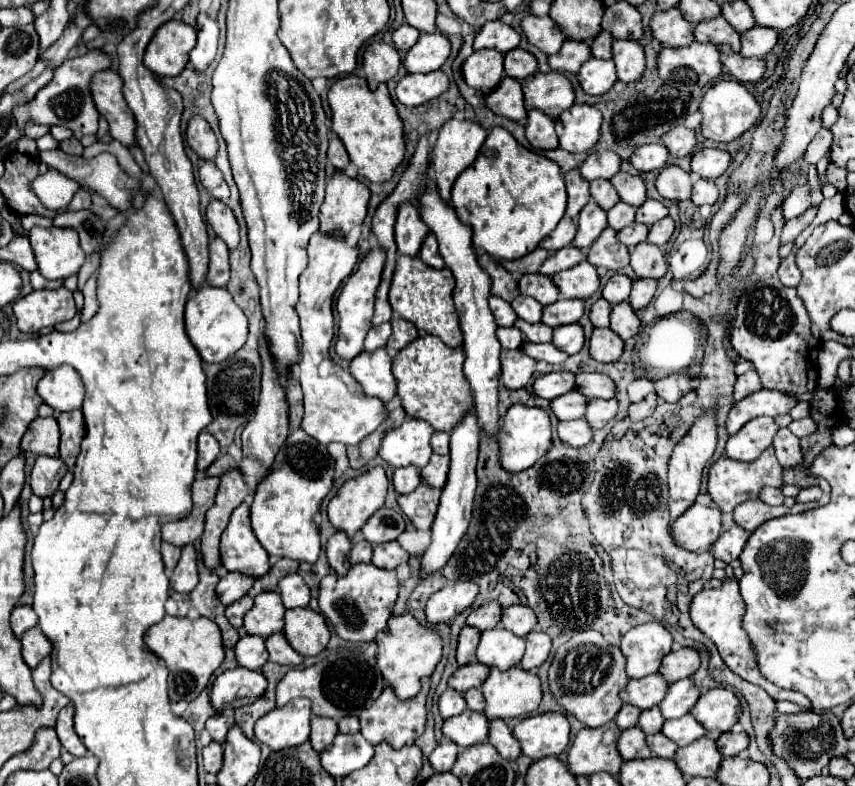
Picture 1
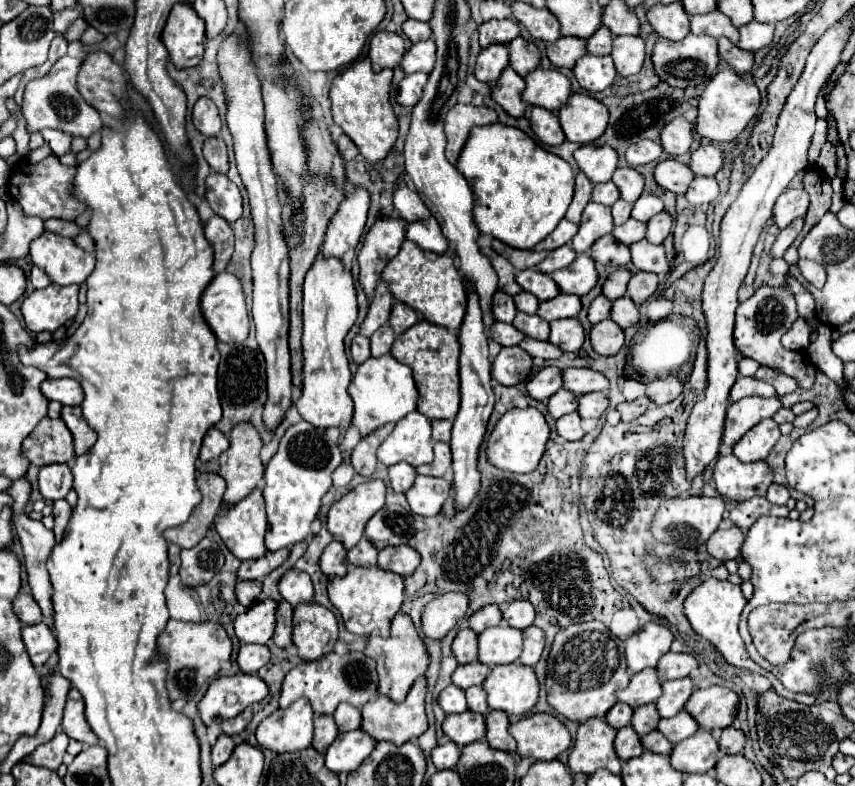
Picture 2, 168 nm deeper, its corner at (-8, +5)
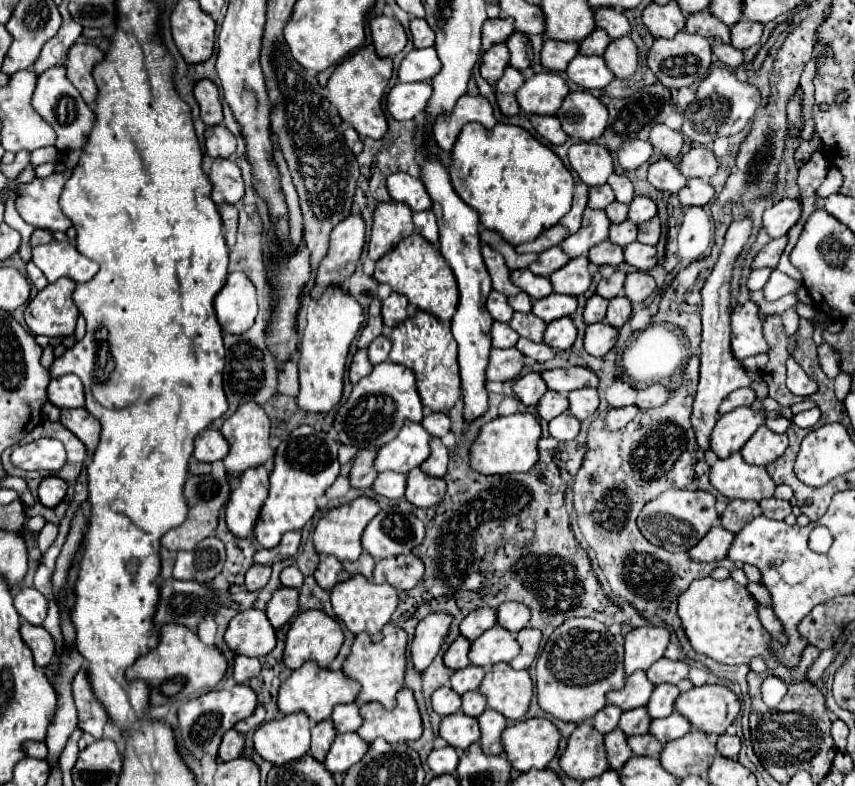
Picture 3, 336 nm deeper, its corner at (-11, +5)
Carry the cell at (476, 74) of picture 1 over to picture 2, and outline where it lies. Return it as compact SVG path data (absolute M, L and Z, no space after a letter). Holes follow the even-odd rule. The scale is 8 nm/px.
M492 44L488 48L484 48L478 58L476 58L476 66L474 66L474 76L488 84L488 86L496 86L496 80L500 78L502 70L508 66L508 48L502 44Z

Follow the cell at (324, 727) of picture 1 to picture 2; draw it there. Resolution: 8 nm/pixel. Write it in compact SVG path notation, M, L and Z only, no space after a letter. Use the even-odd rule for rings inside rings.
M316 716L312 746L320 754L324 754L328 750L328 746L332 744L332 740L336 740L336 736L338 736L338 726L334 722L334 716Z

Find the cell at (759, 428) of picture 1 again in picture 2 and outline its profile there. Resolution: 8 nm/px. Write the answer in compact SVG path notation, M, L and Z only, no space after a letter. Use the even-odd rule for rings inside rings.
M772 418L762 420L760 424L756 424L756 428L750 428L750 432L744 434L734 444L734 456L740 458L742 462L764 460L778 438L780 438L778 422L774 422Z

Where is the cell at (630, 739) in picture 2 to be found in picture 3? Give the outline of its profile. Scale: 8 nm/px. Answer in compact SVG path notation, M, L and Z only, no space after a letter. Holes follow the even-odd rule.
M617 728L609 734L605 734L603 738L605 744L605 752L607 752L607 762L611 770L619 770L623 768L623 764L633 756L631 748L627 746L627 736Z

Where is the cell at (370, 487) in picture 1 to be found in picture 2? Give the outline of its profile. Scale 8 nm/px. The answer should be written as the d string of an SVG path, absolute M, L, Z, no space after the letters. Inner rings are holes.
M370 480L358 484L344 494L328 512L328 530L334 540L340 540L344 548L352 548L364 536L364 526L372 514L376 514L386 500L386 484L382 480Z

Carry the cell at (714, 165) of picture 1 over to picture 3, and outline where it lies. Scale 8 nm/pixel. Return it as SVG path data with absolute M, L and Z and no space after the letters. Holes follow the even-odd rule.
M705 146L691 148L677 164L679 172L685 178L701 178L701 180L709 180L717 172L717 166L719 166L719 162L717 162L713 150L709 150Z

